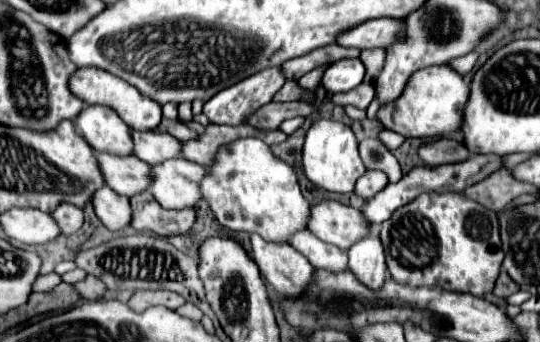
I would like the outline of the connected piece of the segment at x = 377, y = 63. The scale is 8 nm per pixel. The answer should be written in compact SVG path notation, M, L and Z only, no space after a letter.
M363 49L361 51L361 57L359 57L363 63L365 63L365 81L367 83L375 83L381 67L383 67L383 61L385 61L385 49Z

